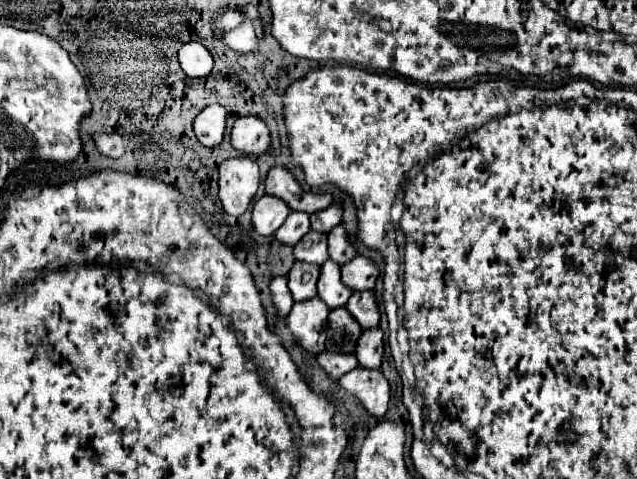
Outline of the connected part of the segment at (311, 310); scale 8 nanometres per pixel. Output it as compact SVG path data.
M312 297L308 301L294 303L290 315L286 317L288 329L292 331L292 335L306 351L314 355L326 349L324 343L326 343L328 313L330 309L326 307L326 303L318 297Z

